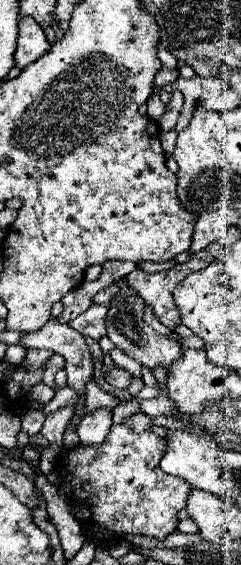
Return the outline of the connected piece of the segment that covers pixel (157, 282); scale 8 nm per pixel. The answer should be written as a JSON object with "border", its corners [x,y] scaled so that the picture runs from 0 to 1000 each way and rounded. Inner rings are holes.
{"border":[[[892,427],[892,430],[876,430],[867,437],[851,437],[851,441],[834,444],[834,451],[793,451],[768,465],[726,469],[726,473],[701,476],[701,480],[602,483],[602,480],[585,480],[585,476],[568,473],[568,476],[552,476],[519,494],[527,494],[535,508],[552,508],[552,512],[593,526],[593,533],[635,543],[635,554],[643,554],[643,561],[668,568],[668,575],[685,575],[685,579],[701,579],[701,582],[726,582],[726,579],[751,572],[751,558],[743,558],[734,540],[726,540],[726,529],[718,529],[718,512],[726,512],[726,504],[751,501],[784,483],[809,483],[809,480],[834,480],[842,473],[859,473],[925,437],[934,437],[934,430]]]}

